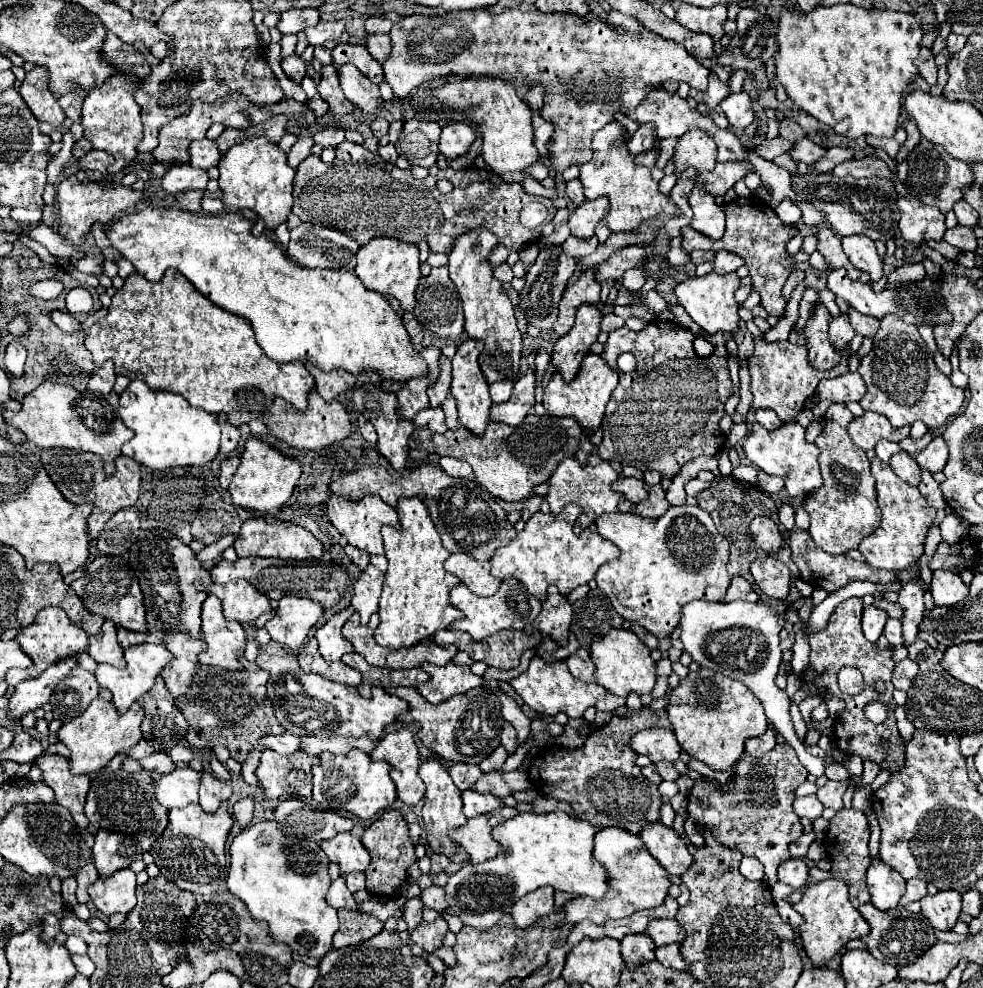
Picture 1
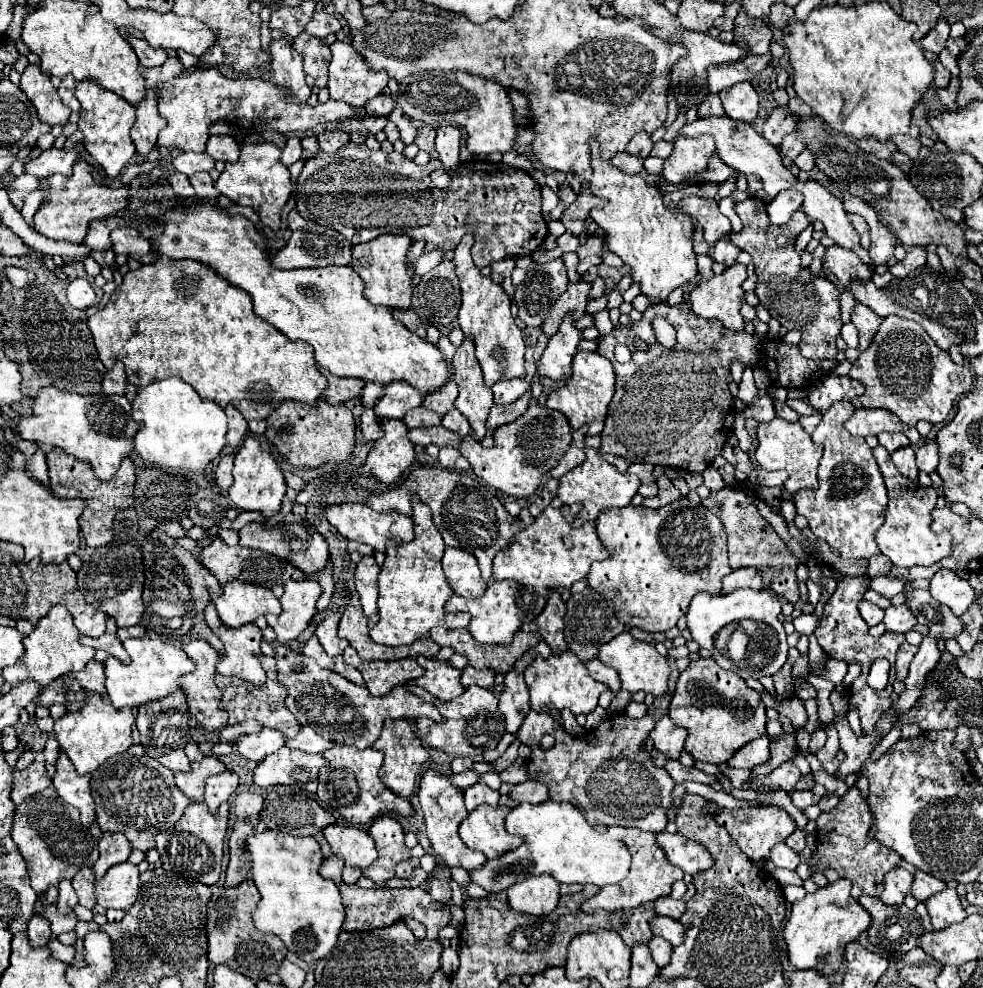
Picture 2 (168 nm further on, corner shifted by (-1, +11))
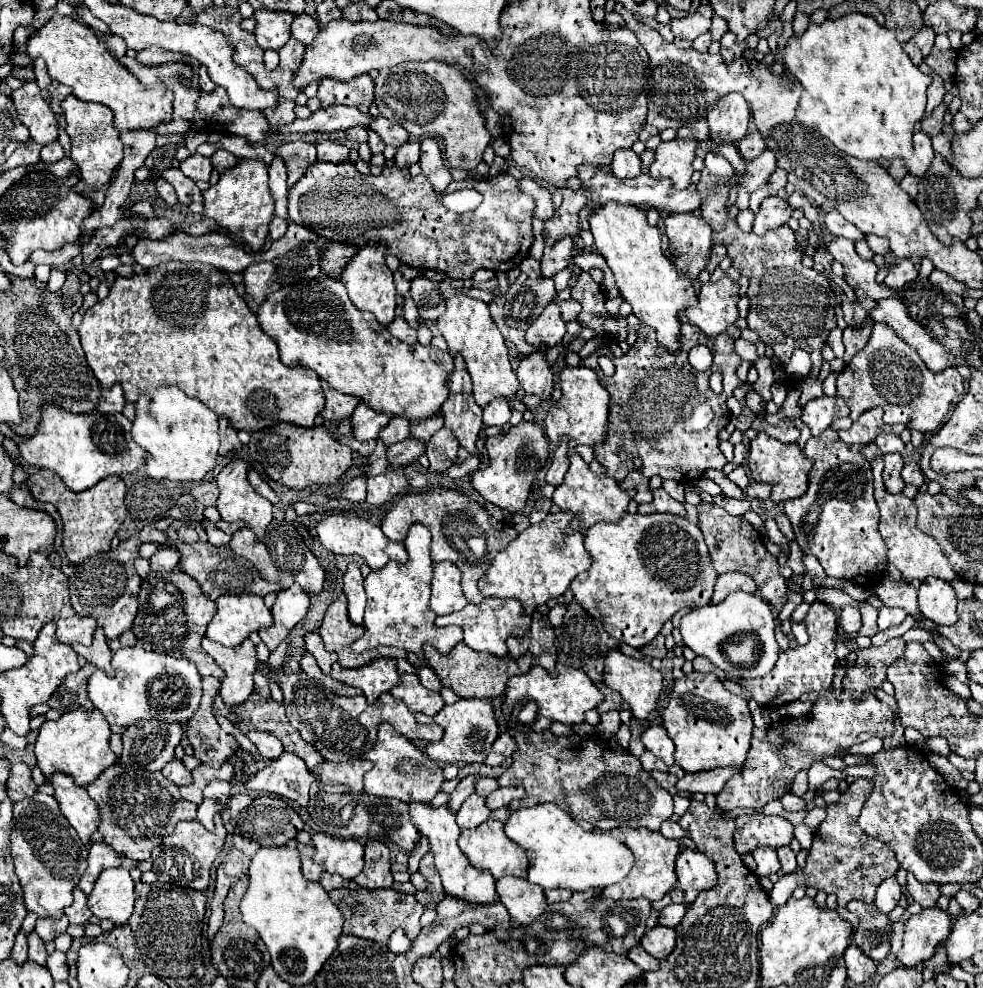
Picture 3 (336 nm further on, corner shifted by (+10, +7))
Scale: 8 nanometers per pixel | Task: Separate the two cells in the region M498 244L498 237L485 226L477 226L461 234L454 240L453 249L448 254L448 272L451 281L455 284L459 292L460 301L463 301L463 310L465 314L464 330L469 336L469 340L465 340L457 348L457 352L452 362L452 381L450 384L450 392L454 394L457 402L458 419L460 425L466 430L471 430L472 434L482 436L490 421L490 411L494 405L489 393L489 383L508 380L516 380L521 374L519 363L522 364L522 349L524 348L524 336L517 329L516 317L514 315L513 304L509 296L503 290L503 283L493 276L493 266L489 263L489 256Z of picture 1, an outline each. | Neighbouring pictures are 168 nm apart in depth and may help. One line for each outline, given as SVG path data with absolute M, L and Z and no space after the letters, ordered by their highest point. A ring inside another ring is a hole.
M477 226L459 235L448 254L449 276L459 292L460 301L463 301L466 335L469 339L484 342L478 361L488 383L516 380L522 372L519 363L523 362L521 354L524 348L524 336L517 329L513 304L503 290L503 283L493 276L494 268L489 263L489 256L497 244L495 233L485 226Z
M475 339L465 340L457 348L457 352L452 362L452 381L450 392L454 394L457 402L458 419L460 425L466 430L471 430L472 434L482 436L490 421L490 411L494 405L489 393L489 383L485 379L481 367L479 366L479 354L484 350L484 342L475 341Z

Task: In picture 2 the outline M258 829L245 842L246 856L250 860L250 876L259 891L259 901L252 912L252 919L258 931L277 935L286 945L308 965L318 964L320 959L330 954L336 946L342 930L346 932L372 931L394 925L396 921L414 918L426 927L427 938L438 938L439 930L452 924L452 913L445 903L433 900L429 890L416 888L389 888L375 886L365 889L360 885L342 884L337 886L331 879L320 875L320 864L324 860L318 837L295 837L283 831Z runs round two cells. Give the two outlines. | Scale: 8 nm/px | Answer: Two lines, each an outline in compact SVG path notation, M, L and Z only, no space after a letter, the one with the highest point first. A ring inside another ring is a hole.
M258 829L245 842L246 856L250 860L250 876L259 891L259 901L252 912L252 919L258 931L277 935L286 945L308 965L318 964L320 959L330 954L336 946L345 920L345 907L342 903L339 886L331 879L320 875L320 864L324 860L318 837L295 837L283 831Z
M352 884L339 886L342 903L345 907L345 920L342 930L346 932L372 931L394 925L396 921L414 918L426 927L427 938L438 938L439 930L452 924L452 913L445 903L433 900L429 890L416 888L389 888L375 886L365 889Z

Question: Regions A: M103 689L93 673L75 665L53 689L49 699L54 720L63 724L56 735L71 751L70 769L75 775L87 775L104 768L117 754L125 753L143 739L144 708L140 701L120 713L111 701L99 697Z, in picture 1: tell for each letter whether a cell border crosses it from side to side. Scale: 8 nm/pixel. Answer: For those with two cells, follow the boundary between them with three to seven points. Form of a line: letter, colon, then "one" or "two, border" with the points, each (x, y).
A: two, border (99, 697), (77, 717), (69, 719), (63, 724)

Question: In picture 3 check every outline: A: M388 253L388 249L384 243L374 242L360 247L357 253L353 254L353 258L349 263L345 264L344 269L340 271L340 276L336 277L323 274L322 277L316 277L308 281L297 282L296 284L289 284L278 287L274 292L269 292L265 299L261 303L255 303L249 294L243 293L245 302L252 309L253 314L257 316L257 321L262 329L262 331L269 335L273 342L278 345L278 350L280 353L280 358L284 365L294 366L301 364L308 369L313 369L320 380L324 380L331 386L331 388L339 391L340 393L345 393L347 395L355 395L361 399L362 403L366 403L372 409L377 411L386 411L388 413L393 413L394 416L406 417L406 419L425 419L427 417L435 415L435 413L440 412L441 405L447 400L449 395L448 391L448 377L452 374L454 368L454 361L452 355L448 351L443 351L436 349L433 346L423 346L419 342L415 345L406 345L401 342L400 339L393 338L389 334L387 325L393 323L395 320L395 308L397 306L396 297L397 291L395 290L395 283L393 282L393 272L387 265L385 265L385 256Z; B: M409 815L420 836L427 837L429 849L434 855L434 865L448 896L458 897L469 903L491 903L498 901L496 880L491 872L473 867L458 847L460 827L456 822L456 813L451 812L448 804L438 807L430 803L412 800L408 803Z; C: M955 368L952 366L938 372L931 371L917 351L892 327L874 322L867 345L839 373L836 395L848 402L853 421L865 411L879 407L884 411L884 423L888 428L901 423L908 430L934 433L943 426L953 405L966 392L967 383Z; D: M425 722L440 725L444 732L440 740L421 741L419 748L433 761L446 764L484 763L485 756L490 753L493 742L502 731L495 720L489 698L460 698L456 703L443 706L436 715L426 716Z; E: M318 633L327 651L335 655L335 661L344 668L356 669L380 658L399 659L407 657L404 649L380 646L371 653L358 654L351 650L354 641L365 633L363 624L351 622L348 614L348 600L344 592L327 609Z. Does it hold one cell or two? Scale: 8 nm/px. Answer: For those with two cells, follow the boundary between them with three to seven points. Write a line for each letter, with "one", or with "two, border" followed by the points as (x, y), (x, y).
A: two, border (337, 277), (346, 288), (348, 298), (361, 310), (370, 312), (385, 326)
B: one
C: one
D: one
E: one

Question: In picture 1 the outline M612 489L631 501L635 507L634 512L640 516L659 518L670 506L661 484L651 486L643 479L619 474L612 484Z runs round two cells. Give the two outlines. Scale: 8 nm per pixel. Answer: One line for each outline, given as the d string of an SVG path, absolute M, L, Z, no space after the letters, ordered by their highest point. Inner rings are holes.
M619 474L612 484L612 489L623 494L633 505L647 499L648 492L645 489L645 481L637 477L626 477Z
M645 483L645 489L648 492L647 499L633 505L634 512L647 518L659 518L670 506L666 499L666 492L663 491L661 484L651 486Z

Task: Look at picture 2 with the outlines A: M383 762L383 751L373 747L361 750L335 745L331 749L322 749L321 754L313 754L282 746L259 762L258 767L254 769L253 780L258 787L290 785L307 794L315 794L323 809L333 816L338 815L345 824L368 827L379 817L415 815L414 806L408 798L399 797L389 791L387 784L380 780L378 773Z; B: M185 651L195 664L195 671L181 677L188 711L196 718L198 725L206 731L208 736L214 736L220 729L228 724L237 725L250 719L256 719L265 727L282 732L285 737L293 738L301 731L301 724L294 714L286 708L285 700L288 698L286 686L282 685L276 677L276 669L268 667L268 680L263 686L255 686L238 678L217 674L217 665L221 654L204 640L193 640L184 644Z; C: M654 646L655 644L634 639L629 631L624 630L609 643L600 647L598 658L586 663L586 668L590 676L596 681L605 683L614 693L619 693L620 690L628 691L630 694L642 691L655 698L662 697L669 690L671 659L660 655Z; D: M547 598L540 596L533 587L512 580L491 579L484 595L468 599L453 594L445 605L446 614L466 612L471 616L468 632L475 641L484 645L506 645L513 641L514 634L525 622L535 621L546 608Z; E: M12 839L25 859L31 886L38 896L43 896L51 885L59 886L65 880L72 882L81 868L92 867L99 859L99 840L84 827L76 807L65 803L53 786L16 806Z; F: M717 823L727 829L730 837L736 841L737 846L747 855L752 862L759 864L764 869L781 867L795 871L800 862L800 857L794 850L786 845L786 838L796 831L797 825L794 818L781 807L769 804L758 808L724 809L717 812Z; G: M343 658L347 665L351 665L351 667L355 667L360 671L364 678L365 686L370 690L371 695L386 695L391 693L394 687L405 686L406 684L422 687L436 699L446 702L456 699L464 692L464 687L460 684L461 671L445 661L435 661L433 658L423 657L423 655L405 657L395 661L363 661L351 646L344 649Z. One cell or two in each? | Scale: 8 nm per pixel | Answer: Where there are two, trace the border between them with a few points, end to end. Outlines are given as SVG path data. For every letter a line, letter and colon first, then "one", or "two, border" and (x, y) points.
A: two, border (322, 753), (326, 763), (317, 774), (315, 794)
B: two, border (216, 673), (214, 682), (221, 693), (220, 704), (228, 715), (229, 723)
C: two, border (596, 658), (611, 666), (618, 673), (621, 689)
D: one
E: one
F: two, border (784, 842), (778, 842), (769, 851), (767, 861), (770, 866)
G: two, border (416, 657), (415, 660), (424, 672), (418, 678), (413, 679), (411, 683)

